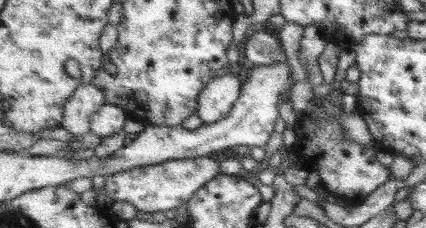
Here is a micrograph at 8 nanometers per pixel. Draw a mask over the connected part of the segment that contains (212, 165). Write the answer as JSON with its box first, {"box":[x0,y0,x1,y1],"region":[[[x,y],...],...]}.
{"box":[105,156,220,212],"region":[[[213,156],[172,160],[163,164],[119,172],[107,178],[105,188],[116,201],[132,201],[144,212],[176,211],[180,206],[184,206],[184,202],[191,201],[200,189],[220,173],[220,162]]]}

